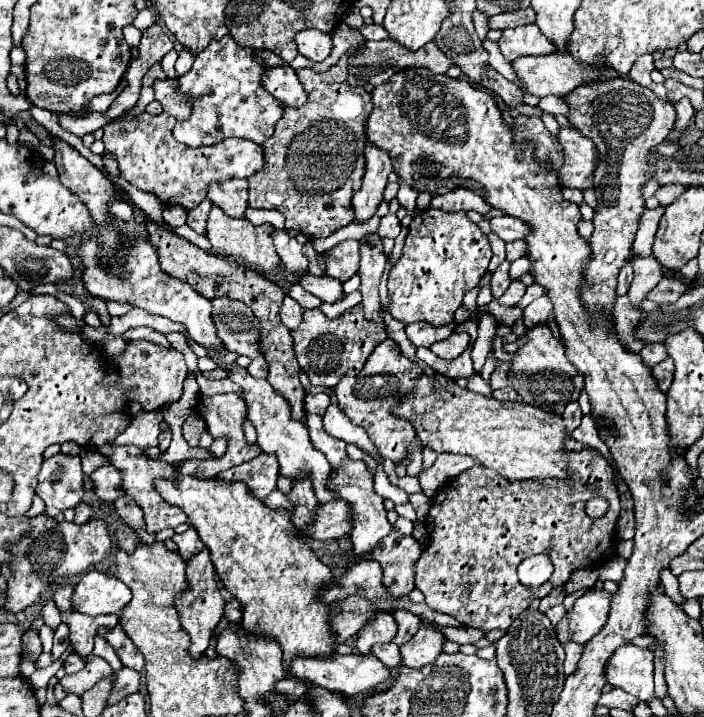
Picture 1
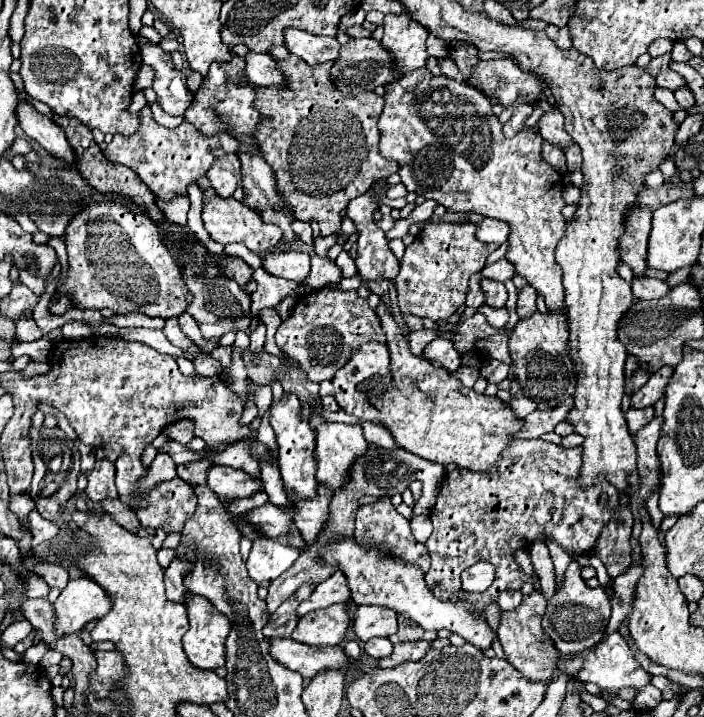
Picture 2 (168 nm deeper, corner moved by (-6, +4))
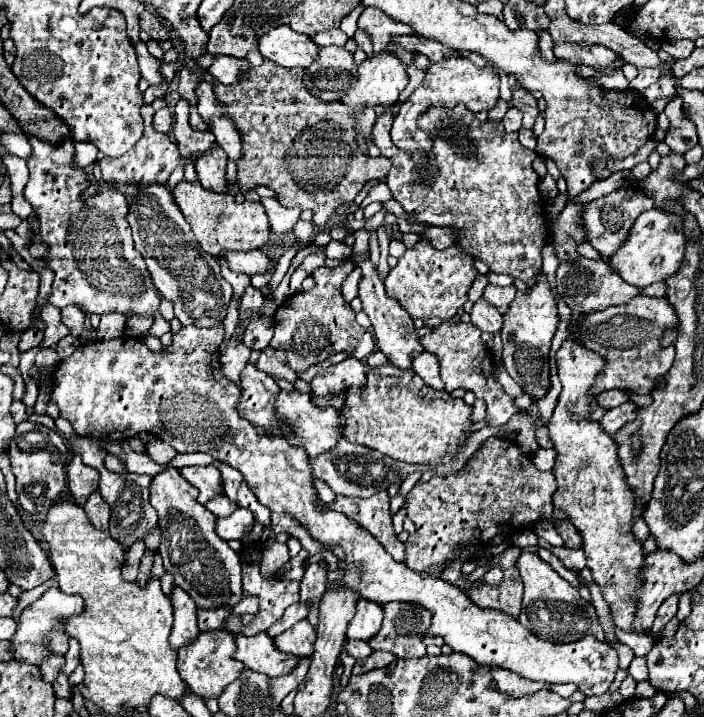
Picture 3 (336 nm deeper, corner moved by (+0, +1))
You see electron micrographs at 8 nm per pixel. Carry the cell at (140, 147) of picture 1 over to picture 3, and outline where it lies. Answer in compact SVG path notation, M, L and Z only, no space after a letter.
M143 105L141 107L141 115L145 117L145 131L143 131L143 137L133 145L133 149L129 149L125 155L117 157L117 159L109 159L109 157L103 157L99 161L99 167L101 167L101 175L105 181L109 183L125 183L125 181L131 181L131 183L159 183L159 185L165 185L171 171L179 165L181 161L181 155L179 155L179 149L175 143L171 143L169 135L165 133L157 133L151 125L151 119L153 119L153 107L151 105Z

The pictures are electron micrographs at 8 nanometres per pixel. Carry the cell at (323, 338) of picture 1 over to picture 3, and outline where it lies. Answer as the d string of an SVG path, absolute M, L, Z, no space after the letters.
M345 259L333 269L319 267L311 273L315 279L315 287L311 291L293 293L279 305L275 313L275 335L271 339L271 347L285 351L287 363L295 373L307 371L311 365L323 363L327 357L341 351L363 361L375 349L371 331L355 321L353 309L341 295L341 285L353 269L355 263L351 259Z

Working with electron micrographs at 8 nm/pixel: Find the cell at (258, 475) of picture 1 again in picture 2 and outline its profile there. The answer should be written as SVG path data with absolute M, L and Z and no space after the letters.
M213 466L207 474L207 486L221 498L249 498L263 488L261 478L253 478L231 466Z

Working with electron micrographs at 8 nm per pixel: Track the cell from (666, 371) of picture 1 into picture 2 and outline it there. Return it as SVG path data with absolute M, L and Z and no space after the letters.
M663 366L657 372L653 372L653 376L647 380L647 384L643 388L639 388L633 396L631 396L631 406L633 408L645 408L645 406L653 406L659 398L663 398L665 388L671 380L673 368L671 366Z

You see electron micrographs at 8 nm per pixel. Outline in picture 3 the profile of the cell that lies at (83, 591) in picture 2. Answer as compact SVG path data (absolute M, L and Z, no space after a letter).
M57 587L45 591L35 603L31 603L19 617L17 621L17 629L15 629L15 635L9 639L11 643L11 651L13 651L13 657L19 659L19 661L25 661L25 663L31 663L31 665L39 665L45 655L49 653L49 645L45 643L45 635L49 635L55 627L59 629L61 627L61 617L69 617L69 615L79 615L83 611L83 599L79 595L63 595L61 591L57 591Z

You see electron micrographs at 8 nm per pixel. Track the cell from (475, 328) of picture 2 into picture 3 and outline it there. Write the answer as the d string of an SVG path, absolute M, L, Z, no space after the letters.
M443 321L439 327L435 327L431 333L425 333L419 337L419 343L423 345L425 351L433 353L439 359L441 367L441 379L445 383L445 391L455 391L455 389L465 389L473 391L477 399L483 399L487 410L485 413L485 423L489 427L503 427L519 409L515 407L515 399L509 397L503 387L495 379L494 363L488 348L481 343L481 331L473 327L473 323L465 321Z

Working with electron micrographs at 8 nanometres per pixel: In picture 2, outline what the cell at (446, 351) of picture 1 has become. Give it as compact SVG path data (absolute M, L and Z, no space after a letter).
M435 338L433 342L429 342L423 350L423 356L443 368L447 368L449 372L455 372L461 366L461 354L455 350L453 340L445 340L445 338Z

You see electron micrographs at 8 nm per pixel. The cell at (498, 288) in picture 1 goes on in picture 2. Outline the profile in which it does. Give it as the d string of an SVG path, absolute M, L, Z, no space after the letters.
M483 278L481 280L481 288L483 288L485 298L487 298L485 304L489 304L493 308L505 306L505 302L507 302L507 288L505 288L503 282L493 280L493 278Z

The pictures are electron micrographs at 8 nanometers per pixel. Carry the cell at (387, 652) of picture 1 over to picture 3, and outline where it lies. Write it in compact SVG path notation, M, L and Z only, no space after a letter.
M347 641L347 653L355 659L365 659L367 655L371 655L373 649L367 647L367 643L353 643L353 641Z

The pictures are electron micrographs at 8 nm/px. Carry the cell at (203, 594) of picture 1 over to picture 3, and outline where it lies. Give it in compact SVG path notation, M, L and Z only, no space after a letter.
M207 631L207 633L199 633L197 643L191 643L189 647L183 647L179 653L179 661L177 661L177 671L181 675L181 679L185 681L185 685L199 697L203 699L217 699L223 689L233 683L235 679L239 679L239 673L243 671L243 663L241 661L233 661L233 633L229 631Z

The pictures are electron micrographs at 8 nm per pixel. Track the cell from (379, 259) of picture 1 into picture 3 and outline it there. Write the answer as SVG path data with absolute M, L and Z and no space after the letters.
M391 363L383 367L373 367L367 371L365 387L349 387L345 393L345 403L339 409L343 437L351 443L359 443L371 447L391 459L405 463L423 463L423 465L439 465L449 463L451 453L459 449L461 441L465 441L465 427L471 425L471 407L461 399L453 399L447 391L433 391L423 383L423 379L415 371L401 371Z

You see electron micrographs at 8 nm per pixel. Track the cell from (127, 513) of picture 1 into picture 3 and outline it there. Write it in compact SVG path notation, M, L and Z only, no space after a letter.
M93 491L85 503L85 513L89 515L93 527L97 529L105 529L109 525L109 505L105 503L105 499L101 497L99 491Z

